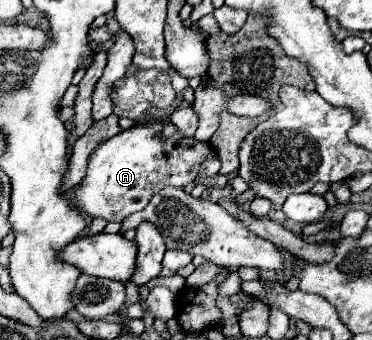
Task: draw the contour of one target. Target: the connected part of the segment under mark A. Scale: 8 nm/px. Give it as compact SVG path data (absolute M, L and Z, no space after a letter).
M172 123L134 125L92 151L88 171L80 185L74 187L70 201L86 219L102 217L104 221L122 221L130 213L142 211L160 189L168 185L184 187L188 181L194 181L208 153L208 143L180 137Z

